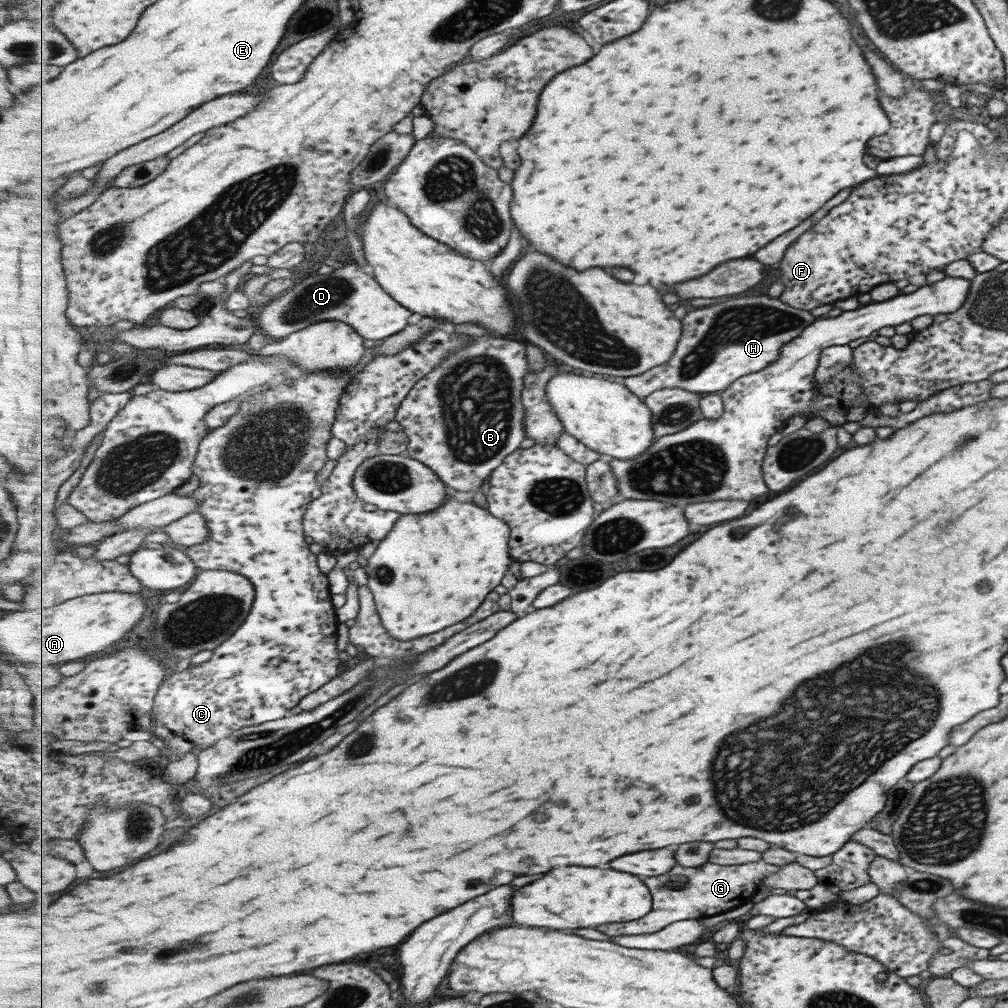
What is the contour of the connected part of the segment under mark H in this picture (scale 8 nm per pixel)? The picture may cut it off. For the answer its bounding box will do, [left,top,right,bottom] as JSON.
[621,295,814,399]

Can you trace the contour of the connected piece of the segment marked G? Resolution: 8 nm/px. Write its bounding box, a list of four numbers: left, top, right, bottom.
[597,860,780,936]

